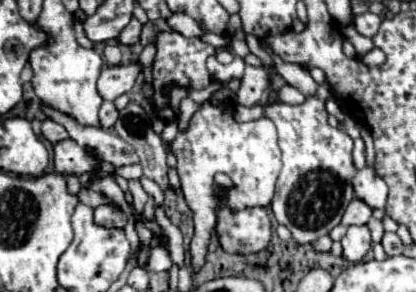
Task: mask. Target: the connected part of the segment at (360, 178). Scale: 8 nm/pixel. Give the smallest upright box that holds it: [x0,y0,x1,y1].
[352,167,388,209]

